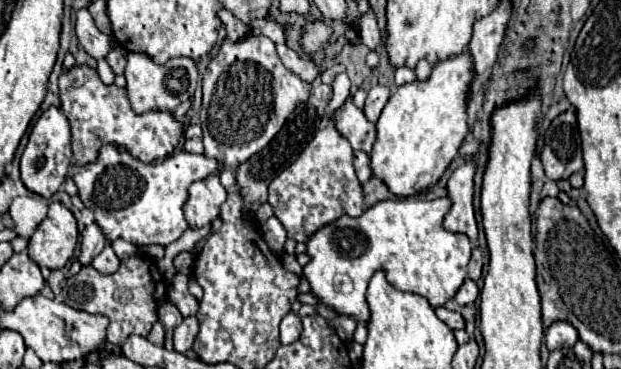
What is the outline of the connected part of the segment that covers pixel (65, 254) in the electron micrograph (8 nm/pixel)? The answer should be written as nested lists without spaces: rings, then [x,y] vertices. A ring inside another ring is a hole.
[[[52,202],[48,216],[30,236],[28,256],[38,266],[46,266],[50,270],[64,268],[74,254],[76,242],[78,230],[74,214],[62,202]]]

